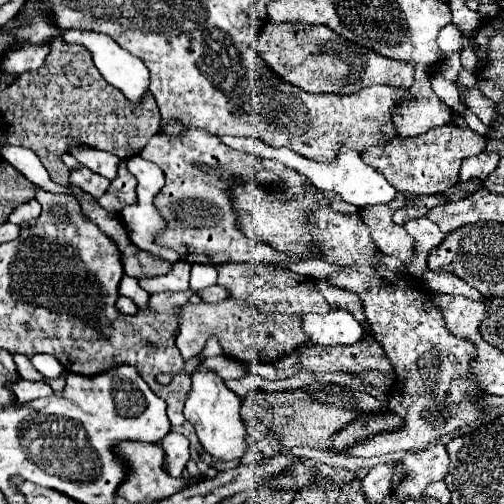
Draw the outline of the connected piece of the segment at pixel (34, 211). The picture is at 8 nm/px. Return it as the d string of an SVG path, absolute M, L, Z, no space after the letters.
M25 202L25 204L17 206L17 208L11 212L11 216L9 216L9 222L13 222L13 224L31 222L31 220L35 220L35 218L39 216L39 212L41 212L41 206L39 206L39 202Z

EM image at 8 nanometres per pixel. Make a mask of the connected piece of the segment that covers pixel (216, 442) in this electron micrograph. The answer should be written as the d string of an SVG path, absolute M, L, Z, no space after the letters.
M197 366L191 378L193 378L193 388L187 396L183 414L195 426L203 452L209 454L217 462L229 462L229 460L243 458L249 444L245 440L247 430L241 420L241 400L223 384L219 376L205 370L203 366Z

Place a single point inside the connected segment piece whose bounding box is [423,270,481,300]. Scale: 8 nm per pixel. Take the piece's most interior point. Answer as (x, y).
(441, 282)

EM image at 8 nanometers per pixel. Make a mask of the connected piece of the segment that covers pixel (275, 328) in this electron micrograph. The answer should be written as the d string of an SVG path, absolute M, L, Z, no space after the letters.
M233 298L221 300L217 304L187 302L181 306L177 322L181 328L177 336L177 348L181 350L181 356L185 360L197 356L203 350L207 338L211 336L217 336L227 358L243 360L247 364L271 364L277 358L281 358L281 354L289 354L307 340L307 336L301 330L301 318L285 314L263 314L251 308L247 302Z

